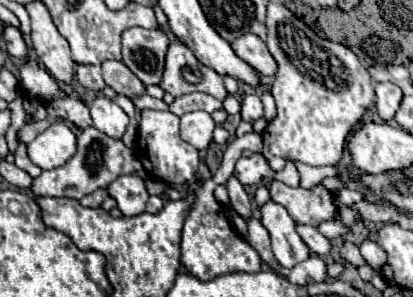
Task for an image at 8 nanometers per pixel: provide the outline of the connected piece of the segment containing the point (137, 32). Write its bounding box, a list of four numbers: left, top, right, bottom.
[122,27,168,85]

